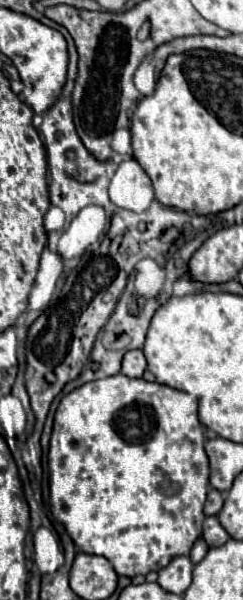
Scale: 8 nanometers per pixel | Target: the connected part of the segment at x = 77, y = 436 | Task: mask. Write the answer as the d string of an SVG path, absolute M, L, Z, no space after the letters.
M122 373L114 377L90 381L70 391L66 397L62 397L54 417L54 431L50 439L50 451L48 451L48 471L50 471L50 511L54 519L66 527L78 551L106 557L118 575L136 577L136 575L146 575L150 571L160 571L174 557L190 555L190 549L202 537L202 523L204 523L202 509L208 495L208 457L204 451L204 435L196 411L196 397L184 391L160 383L148 383L144 379L130 379Z

